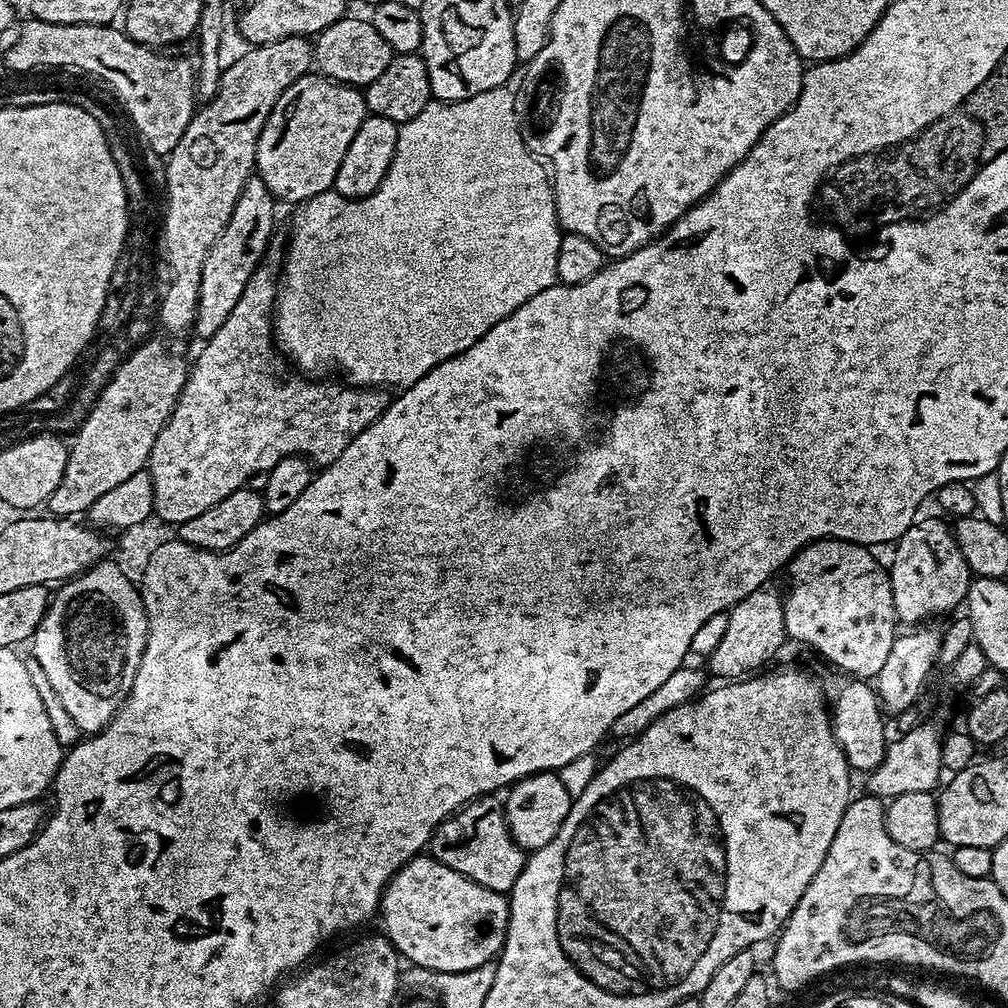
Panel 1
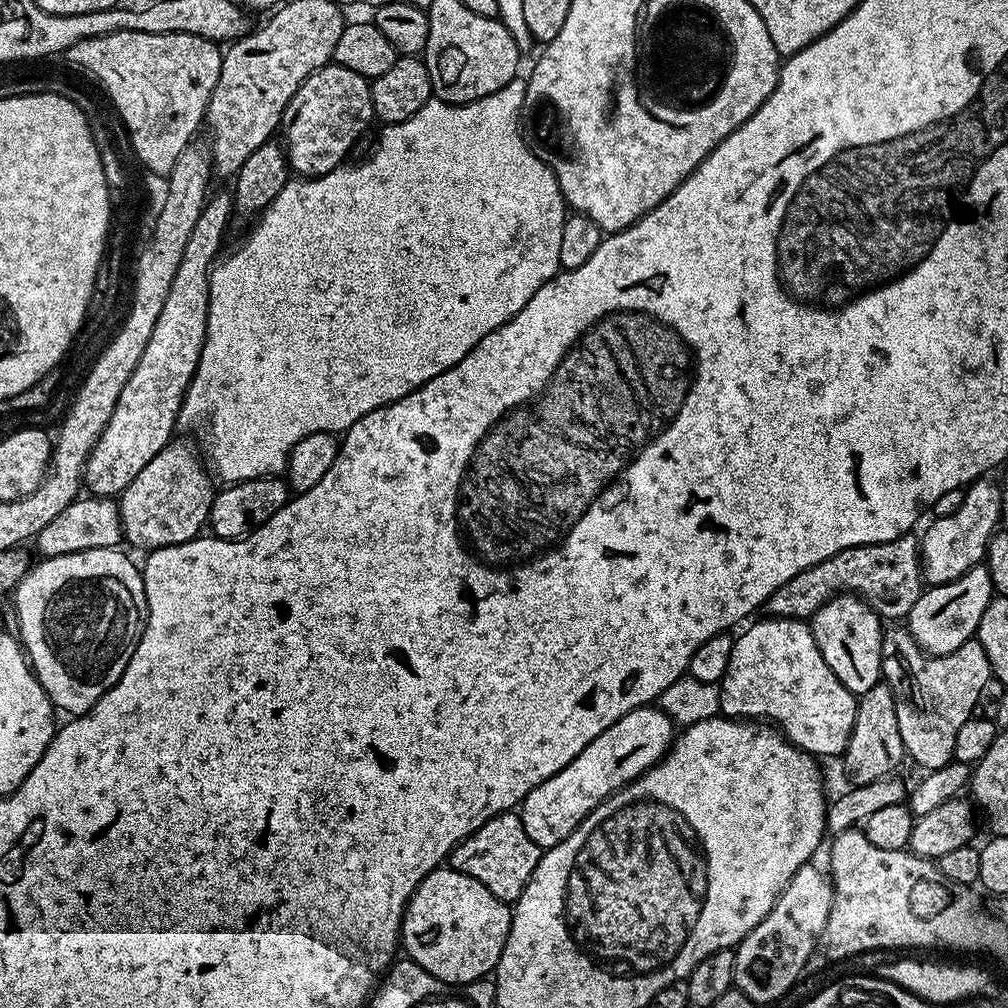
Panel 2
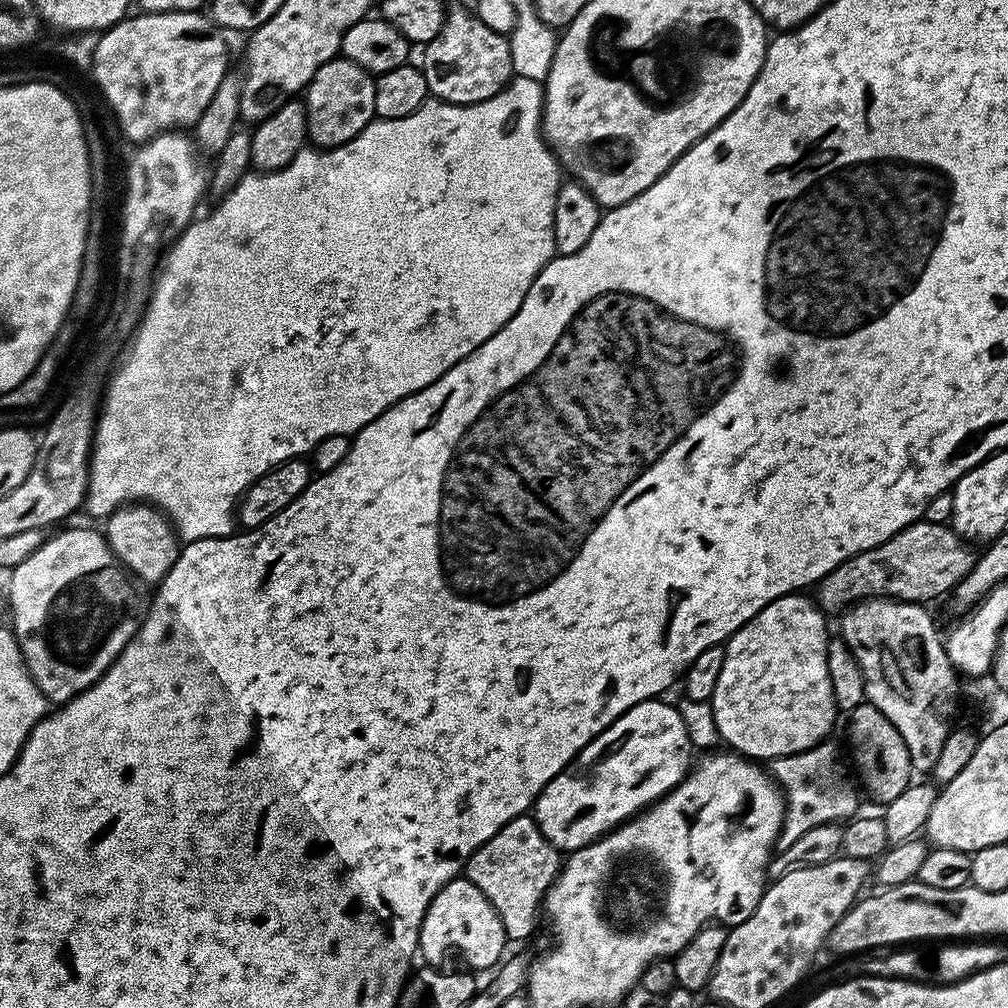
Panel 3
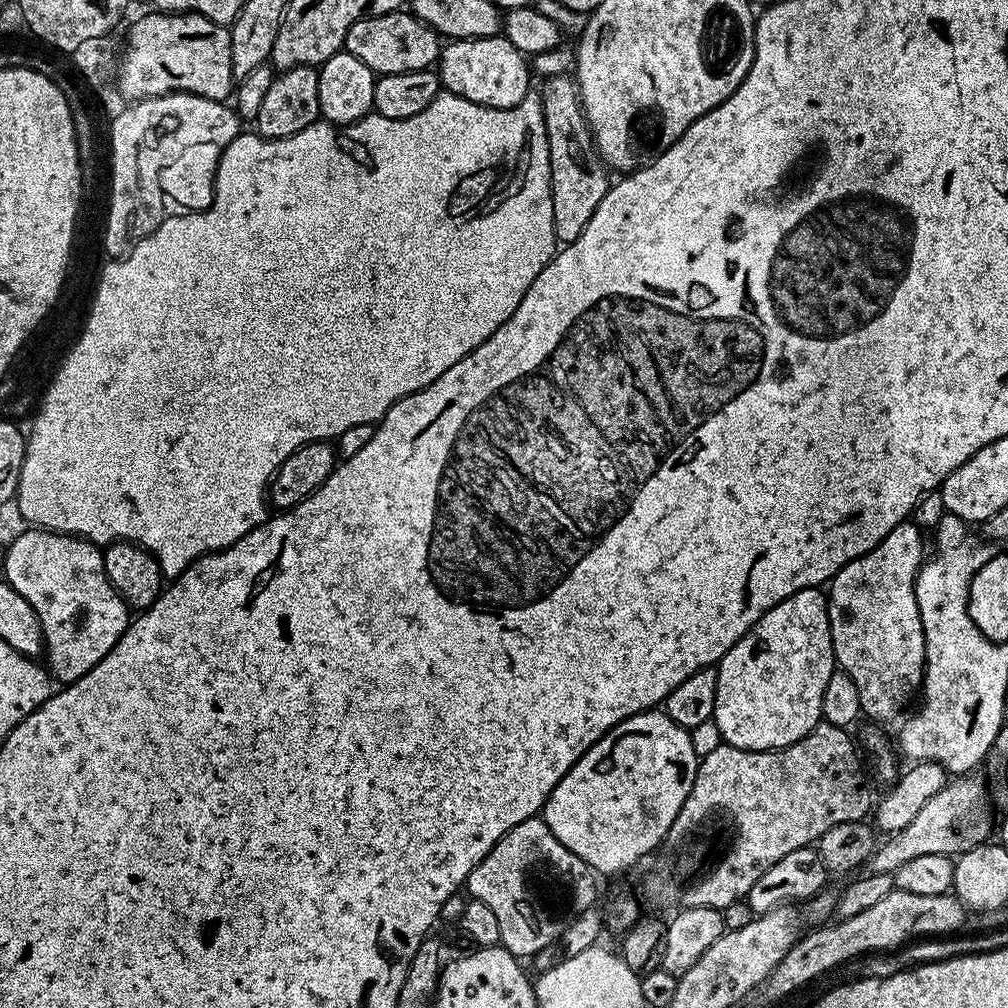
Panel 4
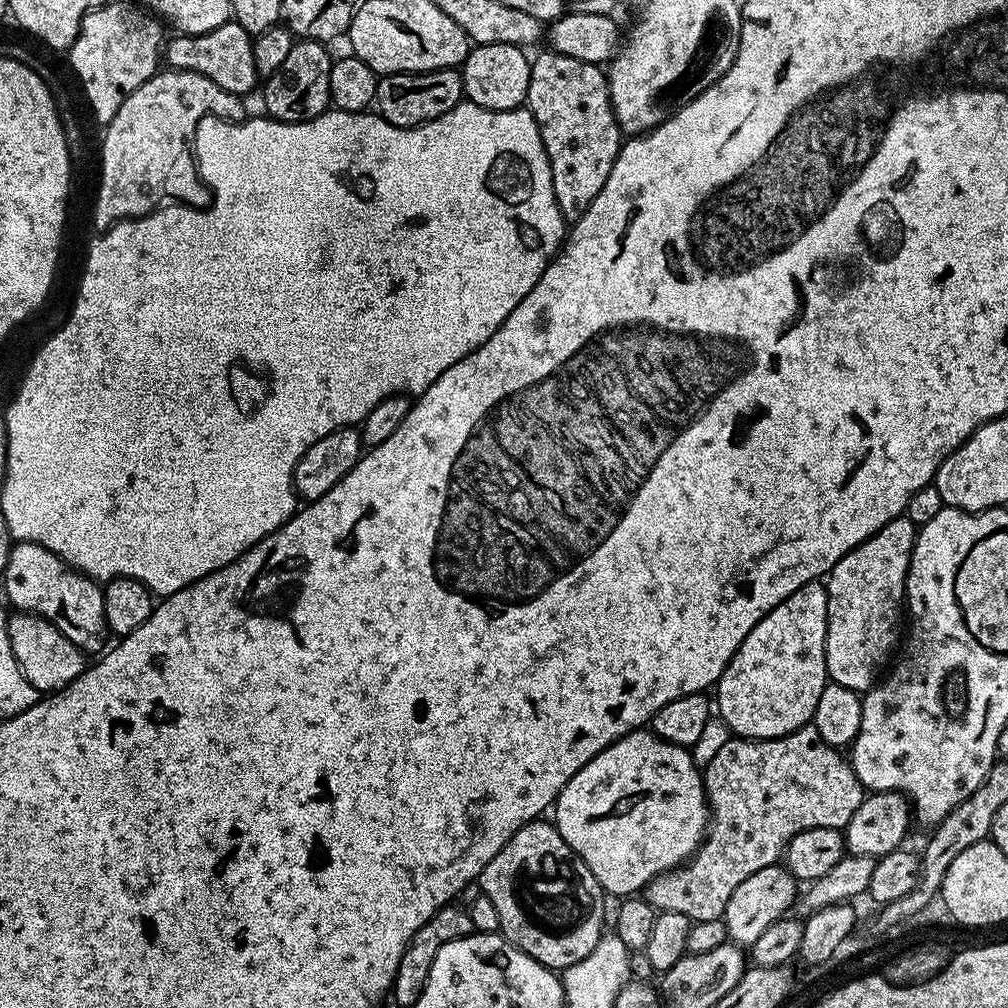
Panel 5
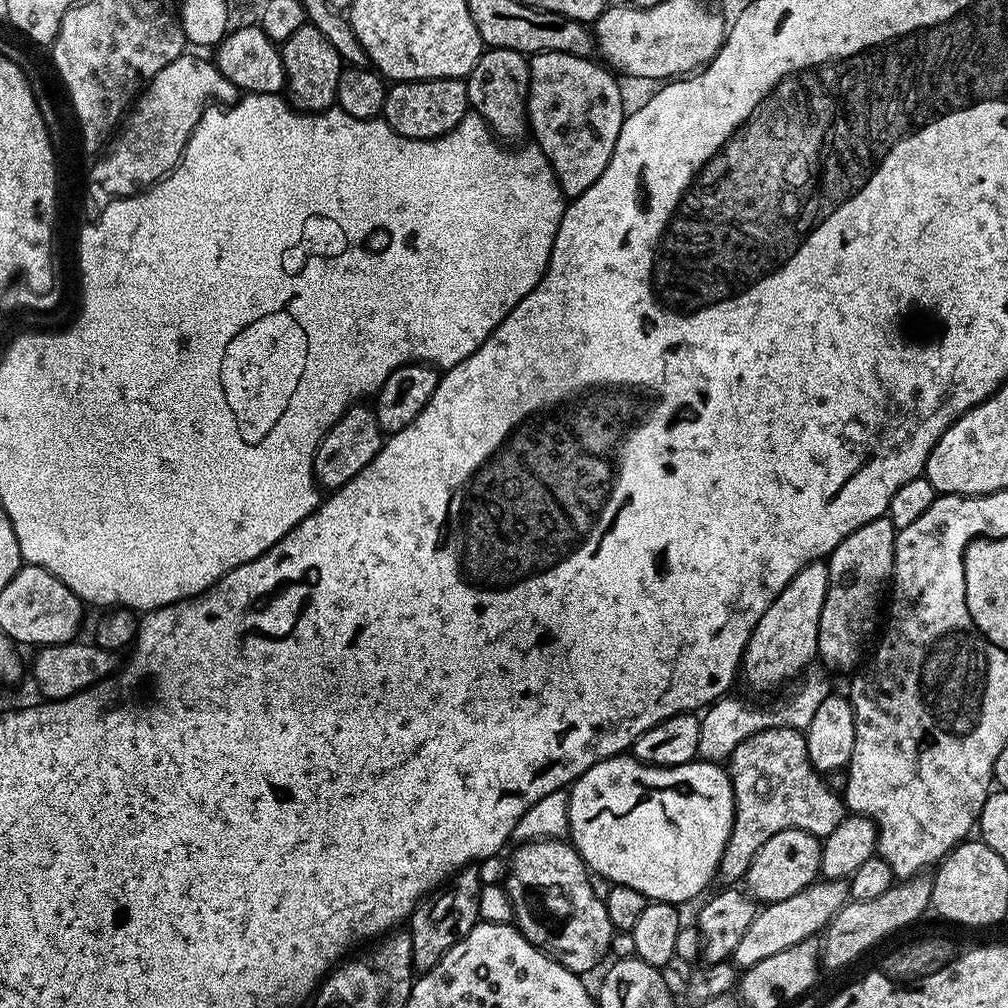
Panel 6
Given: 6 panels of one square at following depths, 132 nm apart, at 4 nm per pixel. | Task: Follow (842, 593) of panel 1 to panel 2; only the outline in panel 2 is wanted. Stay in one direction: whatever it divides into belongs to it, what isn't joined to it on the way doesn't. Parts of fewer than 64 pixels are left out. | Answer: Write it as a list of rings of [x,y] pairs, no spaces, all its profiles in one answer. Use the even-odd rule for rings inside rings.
[[[841,594],[828,600],[818,611],[810,617],[810,627],[814,642],[818,642],[818,650],[822,650],[822,658],[826,658],[826,666],[834,670],[834,678],[842,682],[851,693],[857,696],[862,695],[872,686],[882,680],[880,663],[882,660],[882,642],[884,641],[885,629],[882,625],[882,618],[865,600],[851,594]]]

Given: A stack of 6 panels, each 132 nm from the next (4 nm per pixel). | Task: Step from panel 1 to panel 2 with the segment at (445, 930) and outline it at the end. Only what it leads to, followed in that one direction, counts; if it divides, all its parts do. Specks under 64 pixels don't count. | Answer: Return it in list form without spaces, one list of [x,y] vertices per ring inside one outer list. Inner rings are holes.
[[[441,866],[426,874],[426,878],[422,878],[422,882],[408,899],[404,921],[400,924],[400,939],[403,951],[408,951],[405,952],[407,959],[418,962],[418,966],[434,974],[434,978],[438,978],[446,986],[467,986],[475,980],[485,979],[495,969],[511,925],[512,908],[505,901],[494,898],[494,894],[490,894],[490,890],[482,886],[482,882],[456,872],[451,866]]]

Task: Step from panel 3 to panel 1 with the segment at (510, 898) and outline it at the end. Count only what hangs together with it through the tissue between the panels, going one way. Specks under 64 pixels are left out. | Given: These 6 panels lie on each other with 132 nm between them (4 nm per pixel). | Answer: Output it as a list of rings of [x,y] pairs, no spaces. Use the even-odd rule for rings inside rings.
[[[496,794],[479,796],[443,820],[430,841],[430,855],[478,886],[501,894],[511,893],[526,859],[525,849],[512,838],[501,797]]]

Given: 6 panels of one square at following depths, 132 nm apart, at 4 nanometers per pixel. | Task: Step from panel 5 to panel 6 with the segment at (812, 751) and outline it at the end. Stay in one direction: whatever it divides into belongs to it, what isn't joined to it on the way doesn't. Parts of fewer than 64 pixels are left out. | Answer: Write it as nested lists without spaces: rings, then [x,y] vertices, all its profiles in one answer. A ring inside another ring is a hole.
[[[763,728],[758,734],[746,738],[734,750],[734,754],[726,761],[726,771],[732,780],[734,790],[734,818],[732,833],[726,842],[726,850],[720,859],[719,875],[725,876],[728,882],[740,882],[747,877],[752,856],[774,834],[782,834],[782,830],[804,828],[818,837],[829,836],[834,826],[841,824],[846,815],[846,805],[839,795],[836,796],[824,785],[825,777],[812,767],[808,757],[808,738],[798,728]]]

